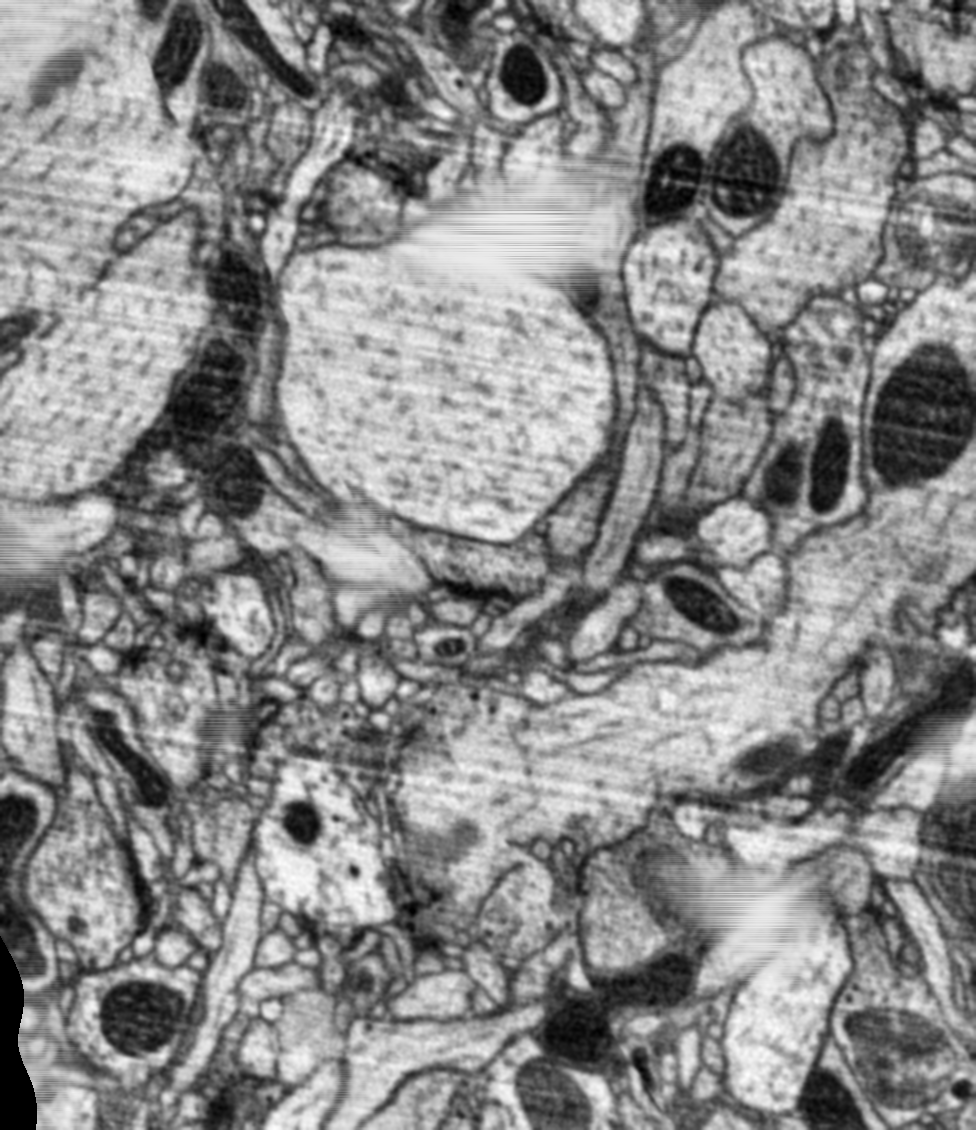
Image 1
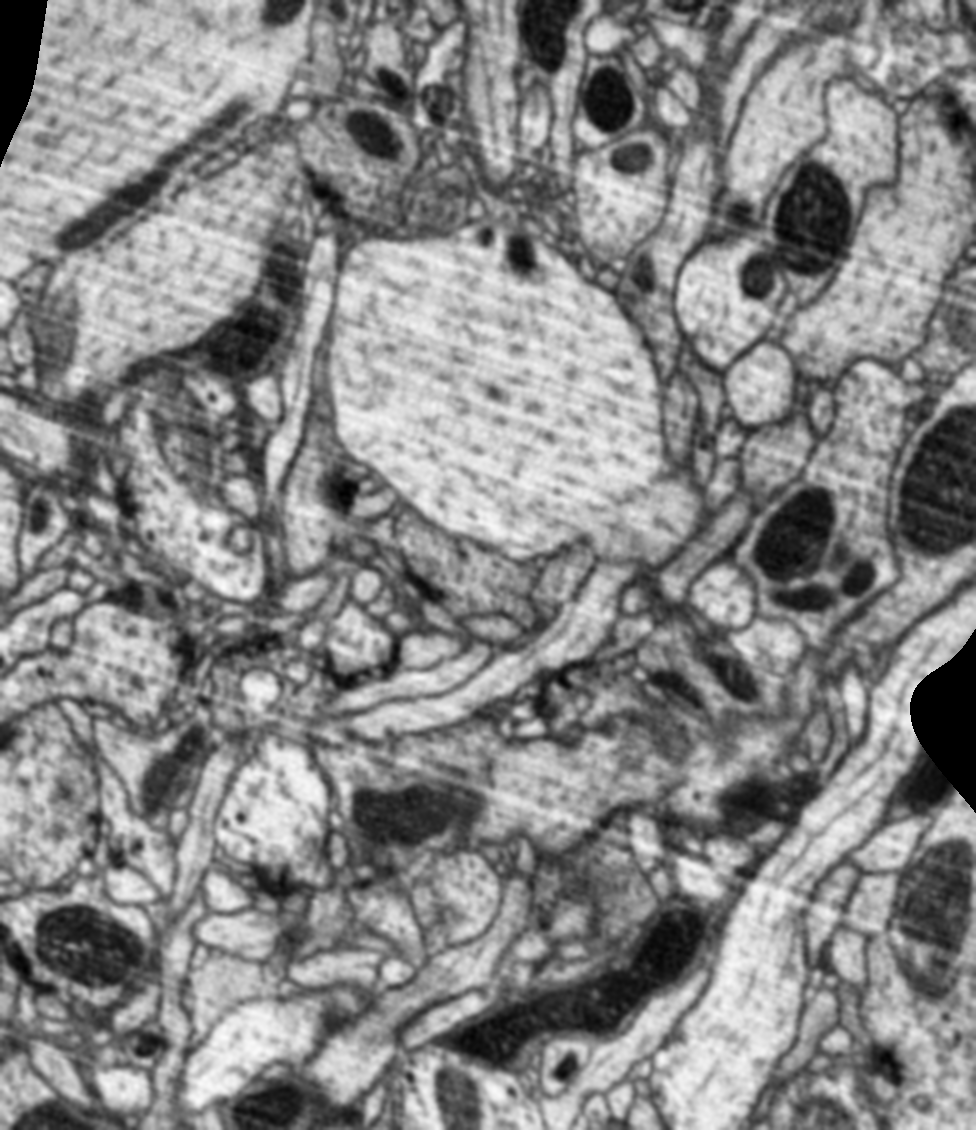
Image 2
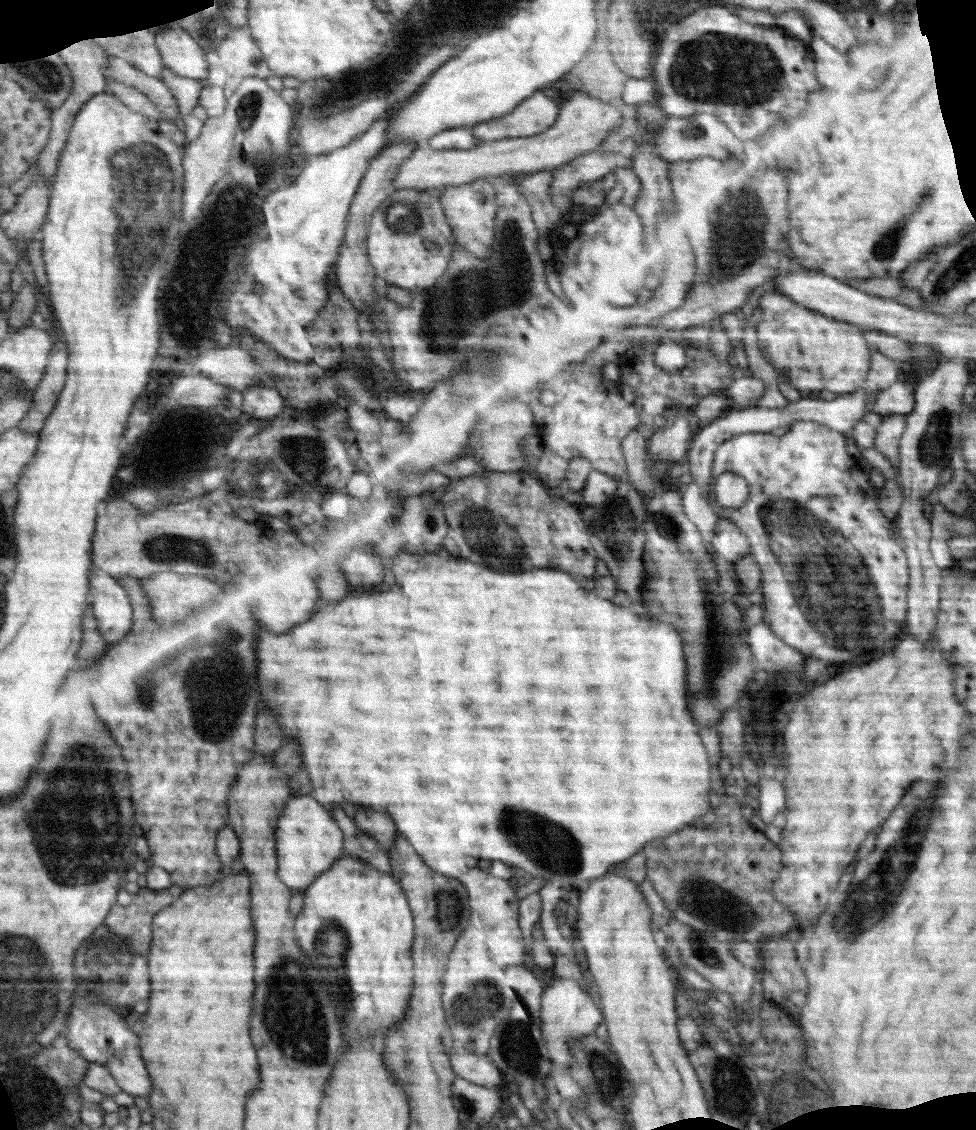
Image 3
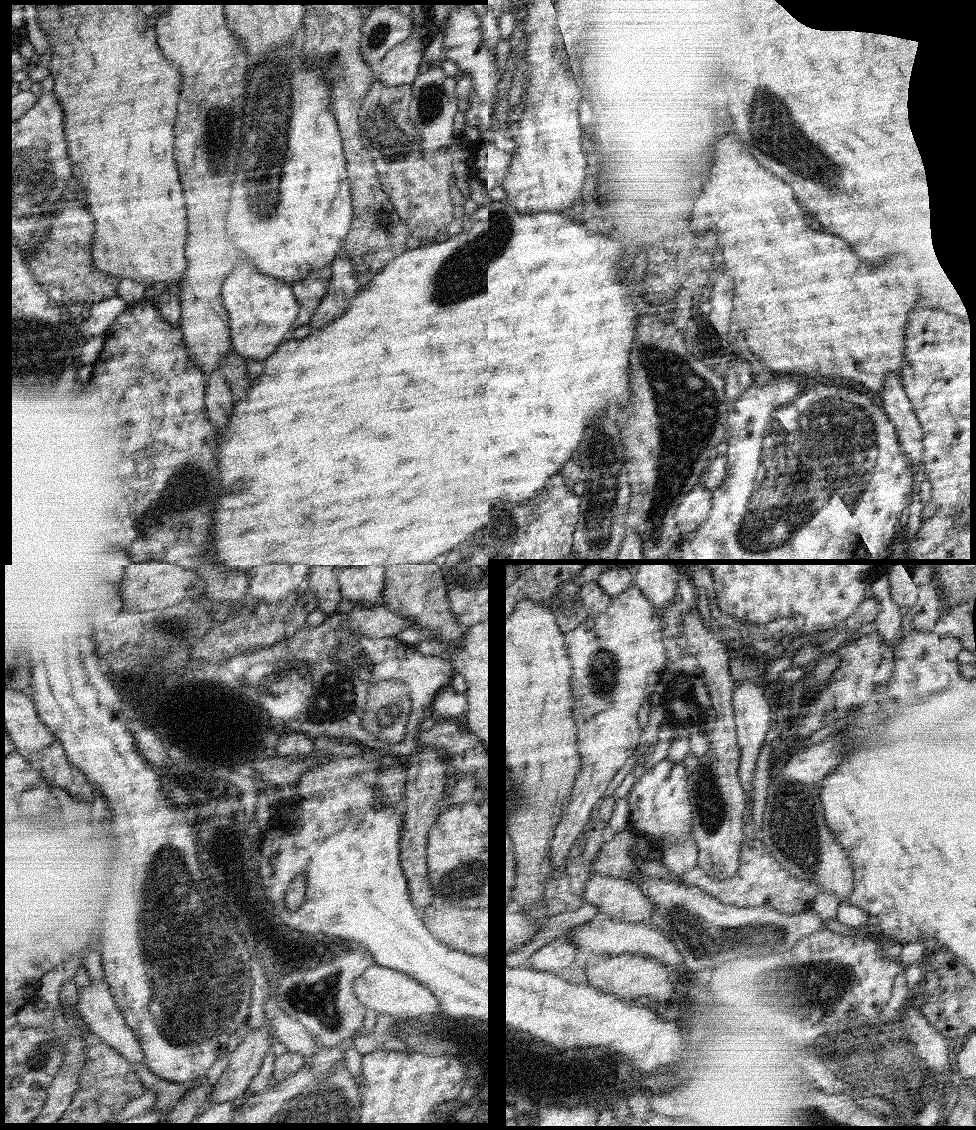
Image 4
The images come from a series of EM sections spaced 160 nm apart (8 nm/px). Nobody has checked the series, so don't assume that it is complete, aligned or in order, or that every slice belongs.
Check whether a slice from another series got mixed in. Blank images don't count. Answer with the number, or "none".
none

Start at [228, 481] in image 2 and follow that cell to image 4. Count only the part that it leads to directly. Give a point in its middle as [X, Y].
[696, 504]

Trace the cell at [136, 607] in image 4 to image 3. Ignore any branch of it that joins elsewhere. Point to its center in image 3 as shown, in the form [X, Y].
[170, 597]

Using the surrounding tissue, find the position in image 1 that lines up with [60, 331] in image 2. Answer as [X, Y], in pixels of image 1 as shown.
[33, 413]

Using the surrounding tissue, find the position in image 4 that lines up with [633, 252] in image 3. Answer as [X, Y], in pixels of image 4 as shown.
[697, 825]

